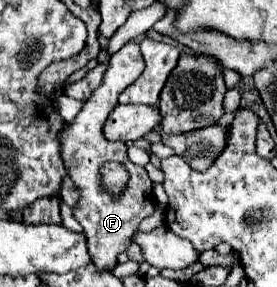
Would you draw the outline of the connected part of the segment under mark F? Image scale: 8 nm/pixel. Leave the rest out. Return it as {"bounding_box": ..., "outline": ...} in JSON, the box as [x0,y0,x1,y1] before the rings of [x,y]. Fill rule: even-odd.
{"bounding_box":[57,43,157,271],"outline":[[[135,43],[123,45],[109,59],[109,67],[105,71],[105,79],[103,79],[101,87],[97,87],[97,91],[93,91],[93,95],[83,103],[77,119],[67,123],[65,129],[61,129],[61,135],[57,135],[57,139],[61,143],[61,159],[65,163],[69,177],[75,183],[75,189],[79,191],[79,203],[73,209],[73,217],[83,227],[83,233],[87,239],[87,251],[97,269],[109,269],[109,271],[115,269],[117,255],[127,251],[137,225],[145,217],[153,215],[153,211],[157,207],[157,201],[153,195],[153,185],[147,177],[147,171],[139,165],[133,165],[127,159],[125,145],[119,145],[117,141],[107,141],[101,133],[101,127],[103,127],[109,111],[117,105],[119,93],[141,75],[143,67],[145,67],[145,63],[141,59],[139,45],[135,45]],[[111,159],[123,163],[131,175],[129,185],[125,187],[125,197],[121,197],[121,201],[109,201],[109,197],[101,191],[99,165],[105,161],[111,161]]]}

